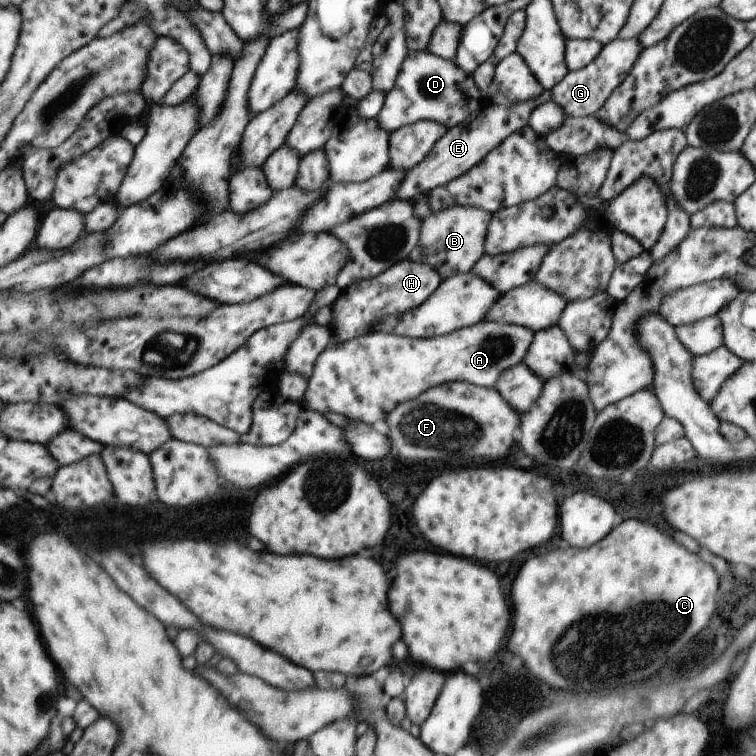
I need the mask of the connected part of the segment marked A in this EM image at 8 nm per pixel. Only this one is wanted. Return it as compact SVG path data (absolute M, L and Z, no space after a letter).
M486 319L452 333L431 338L399 338L394 334L368 331L345 342L330 342L315 359L313 374L302 395L301 407L322 415L327 412L340 414L346 419L378 427L383 418L401 402L413 400L417 394L444 385L445 382L465 381L475 386L493 387L505 369L523 362L533 337L534 334L528 327L489 322Z

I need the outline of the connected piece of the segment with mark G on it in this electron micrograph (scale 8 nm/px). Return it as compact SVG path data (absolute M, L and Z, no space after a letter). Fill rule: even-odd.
M618 37L611 44L604 45L587 66L565 73L563 80L551 88L550 100L555 102L567 117L593 115L601 108L611 91L625 80L642 49L639 39Z

